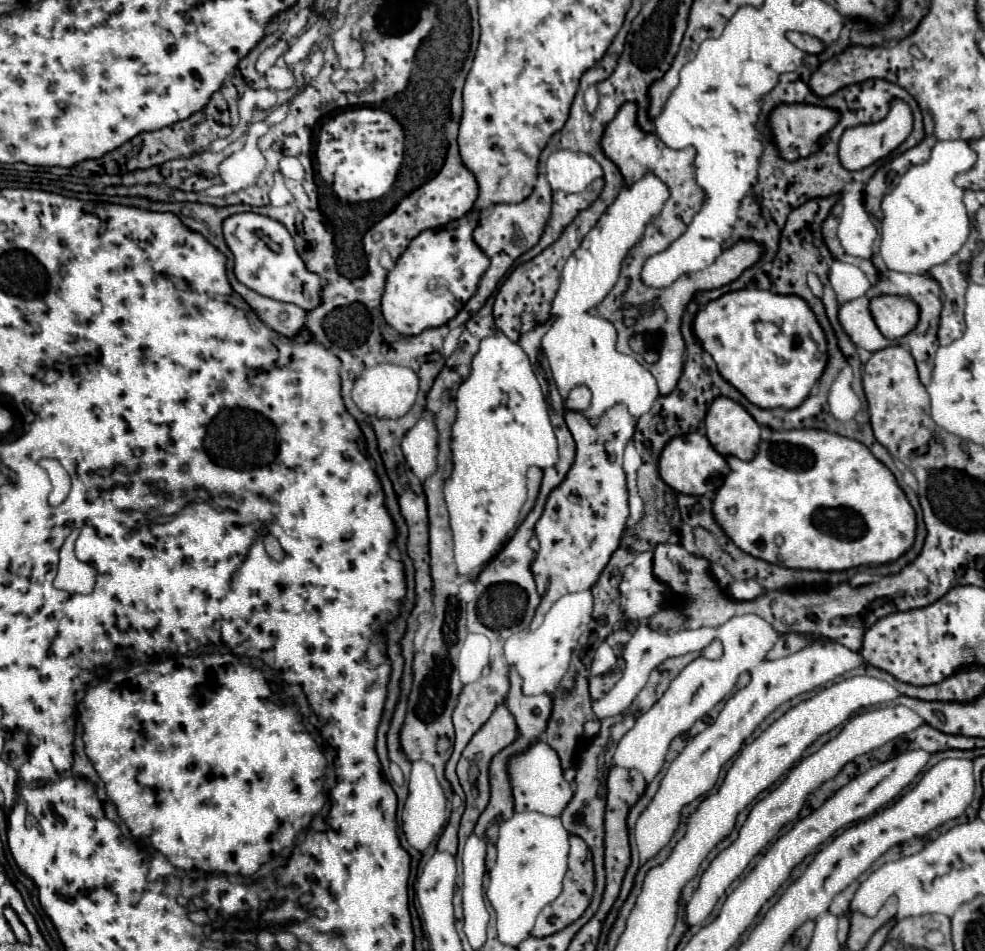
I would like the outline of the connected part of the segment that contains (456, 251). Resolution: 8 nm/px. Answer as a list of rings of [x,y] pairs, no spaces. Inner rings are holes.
[[[468,213],[458,221],[448,223],[442,229],[428,229],[422,231],[406,249],[406,253],[398,259],[394,271],[388,273],[386,291],[382,295],[382,315],[384,319],[402,335],[418,335],[426,329],[446,325],[462,307],[464,303],[476,293],[478,281],[488,269],[488,257],[478,249],[472,239],[472,231],[478,225],[478,213]]]

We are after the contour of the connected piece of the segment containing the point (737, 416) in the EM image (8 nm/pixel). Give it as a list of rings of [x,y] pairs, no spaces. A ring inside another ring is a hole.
[[[718,397],[710,405],[708,415],[706,415],[706,437],[720,455],[734,455],[744,461],[750,461],[758,451],[760,425],[754,421],[754,417],[740,403],[732,401],[728,397]]]

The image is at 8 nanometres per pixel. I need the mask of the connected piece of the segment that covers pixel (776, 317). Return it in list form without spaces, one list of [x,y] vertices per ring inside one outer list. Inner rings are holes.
[[[762,289],[730,291],[710,301],[694,319],[694,333],[700,339],[704,351],[712,355],[720,375],[734,385],[750,403],[762,409],[796,409],[804,403],[814,383],[826,369],[826,335],[812,313],[812,309],[800,297],[786,297]]]

